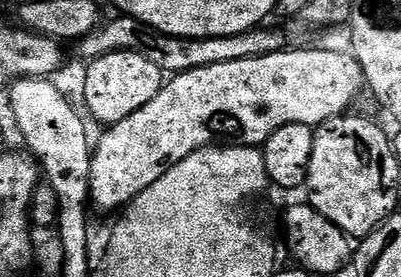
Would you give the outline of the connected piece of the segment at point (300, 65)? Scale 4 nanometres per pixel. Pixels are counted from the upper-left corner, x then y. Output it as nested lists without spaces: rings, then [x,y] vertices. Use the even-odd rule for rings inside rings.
[[[287,47],[281,53],[273,53],[272,55],[264,55],[256,59],[236,59],[236,63],[216,63],[212,67],[200,67],[193,69],[187,73],[175,73],[163,84],[161,91],[156,95],[156,99],[152,99],[152,103],[144,103],[144,107],[140,107],[140,111],[136,111],[132,115],[128,115],[128,119],[120,119],[120,123],[109,126],[105,130],[106,133],[93,146],[93,157],[91,159],[91,177],[90,177],[90,198],[89,200],[99,205],[102,209],[118,209],[130,204],[134,198],[140,196],[152,183],[156,183],[156,179],[160,179],[160,175],[164,175],[172,167],[176,167],[176,163],[180,163],[184,159],[188,159],[188,155],[192,155],[200,149],[205,149],[207,145],[213,145],[219,139],[223,142],[234,142],[240,145],[253,145],[261,147],[265,145],[266,140],[276,131],[280,131],[280,127],[291,125],[292,123],[300,123],[317,127],[326,121],[331,121],[334,117],[343,116],[347,112],[346,109],[358,97],[358,92],[363,92],[364,78],[360,63],[349,52],[337,53],[334,49],[293,49]]]

